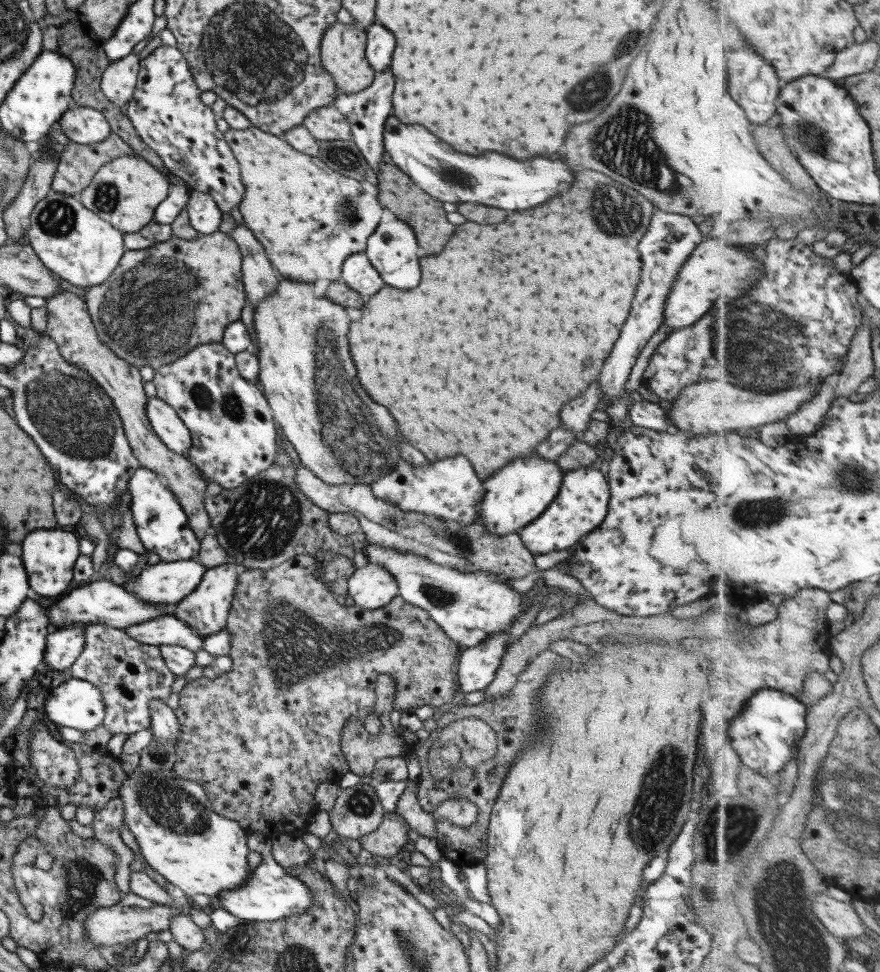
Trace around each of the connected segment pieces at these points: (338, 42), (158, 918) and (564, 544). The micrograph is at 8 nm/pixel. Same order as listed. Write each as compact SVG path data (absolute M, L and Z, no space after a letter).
M336 21L329 26L321 40L321 61L324 69L333 78L335 87L340 92L350 95L360 92L370 86L375 73L365 55L367 43L366 31L359 25L344 25Z
M155 904L151 908L126 907L115 905L102 908L88 916L84 929L86 929L86 941L94 945L131 948L131 942L145 938L149 933L170 930L170 920L182 913L174 906Z
M588 466L567 471L562 478L560 492L548 508L518 531L524 547L534 556L574 547L582 536L592 532L605 519L609 498L608 480L600 470Z

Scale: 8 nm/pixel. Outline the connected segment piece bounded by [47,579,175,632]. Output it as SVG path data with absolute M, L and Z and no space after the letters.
M98 580L85 584L84 586L72 589L70 593L61 597L61 599L49 606L49 628L52 630L59 626L68 626L69 624L81 624L86 626L90 624L106 624L108 626L123 629L156 617L164 615L175 616L175 605L172 604L150 604L136 598L120 585L107 581Z

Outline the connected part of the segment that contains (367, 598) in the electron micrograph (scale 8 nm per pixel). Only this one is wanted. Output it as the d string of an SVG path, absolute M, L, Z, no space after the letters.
M360 564L348 578L348 592L355 604L363 609L374 610L388 604L399 594L394 575L384 567Z

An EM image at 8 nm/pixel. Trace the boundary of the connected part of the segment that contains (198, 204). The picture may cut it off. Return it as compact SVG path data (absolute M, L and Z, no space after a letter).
M191 190L186 211L192 228L200 234L212 234L218 231L222 211L209 194Z

